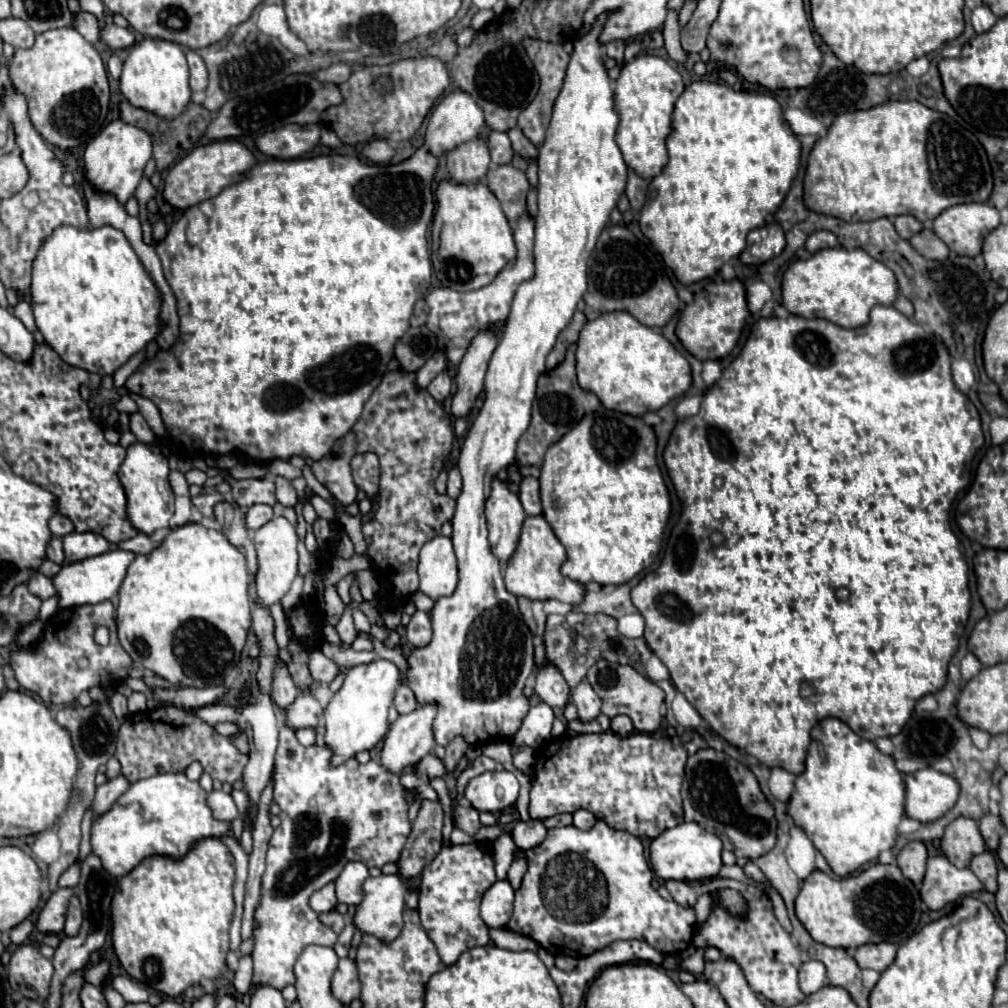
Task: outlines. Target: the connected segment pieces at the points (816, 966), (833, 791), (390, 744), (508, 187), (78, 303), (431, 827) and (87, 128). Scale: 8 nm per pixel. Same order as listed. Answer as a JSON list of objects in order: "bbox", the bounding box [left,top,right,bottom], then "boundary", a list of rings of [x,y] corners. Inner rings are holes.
[{"bbox":[799,960,825,994],"boundary":[[[817,960],[803,962],[799,968],[799,986],[803,994],[813,994],[825,984],[825,966]]]},{"bbox":[787,718,905,876],"boundary":[[[825,718],[813,726],[805,772],[795,778],[795,792],[787,804],[787,814],[799,828],[803,828],[837,876],[853,874],[863,864],[877,860],[879,852],[889,850],[895,844],[897,826],[903,818],[903,804],[905,786],[891,756],[881,754],[873,742],[859,738],[845,722],[837,718]]]},{"bbox":[379,704,437,774],"boundary":[[[433,704],[417,706],[413,712],[399,716],[391,724],[381,752],[379,764],[391,774],[403,774],[407,766],[417,764],[435,746],[431,734],[431,722],[437,708]]]},{"bbox":[485,164,529,224],"boundary":[[[511,164],[491,166],[485,176],[485,184],[497,196],[505,216],[513,224],[525,210],[525,196],[529,190],[525,172],[513,168]]]},{"bbox":[31,226,159,376],"boundary":[[[71,226],[57,228],[41,244],[37,258],[33,260],[31,308],[37,330],[61,356],[61,360],[99,376],[111,376],[135,352],[143,350],[159,332],[159,290],[145,272],[125,234],[113,226],[101,226],[93,230],[77,230]]]},{"bbox":[399,800,443,880],"boundary":[[[423,800],[421,810],[413,822],[409,842],[399,856],[399,874],[409,880],[415,874],[421,874],[425,864],[429,864],[443,846],[443,810],[439,802]]]},{"bbox":[9,26,109,150],"boundary":[[[73,26],[55,28],[39,34],[35,38],[33,48],[15,50],[9,60],[9,76],[13,86],[25,94],[29,102],[29,118],[35,130],[53,146],[61,150],[71,150],[79,144],[91,142],[103,128],[107,110],[109,110],[109,82],[103,60],[93,44],[89,44]]]}]

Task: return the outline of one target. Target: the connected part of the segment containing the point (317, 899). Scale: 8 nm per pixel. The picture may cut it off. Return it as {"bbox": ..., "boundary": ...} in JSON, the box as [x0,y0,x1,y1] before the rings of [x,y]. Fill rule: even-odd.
{"bbox":[309,884,337,914],"boundary":[[[327,884],[323,888],[319,888],[317,892],[311,894],[309,898],[309,904],[311,904],[311,910],[321,914],[321,912],[329,912],[337,906],[337,898],[335,898],[335,884]]]}

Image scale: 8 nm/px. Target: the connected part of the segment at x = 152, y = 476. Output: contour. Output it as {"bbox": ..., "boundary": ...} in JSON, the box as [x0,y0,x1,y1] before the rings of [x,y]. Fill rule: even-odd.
{"bbox":[119,442,173,534],"boundary":[[[137,442],[127,448],[127,458],[119,468],[119,480],[127,496],[127,520],[141,534],[153,534],[167,528],[173,516],[173,490],[169,486],[169,466],[163,454],[153,454],[145,444]]]}

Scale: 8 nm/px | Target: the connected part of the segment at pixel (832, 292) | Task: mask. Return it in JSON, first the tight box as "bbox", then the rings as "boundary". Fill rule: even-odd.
{"bbox":[781,248,897,328],"boundary":[[[823,248],[805,260],[795,260],[783,274],[781,304],[803,318],[825,318],[841,328],[859,328],[869,322],[869,310],[877,304],[893,304],[897,296],[895,274],[865,250]]]}

